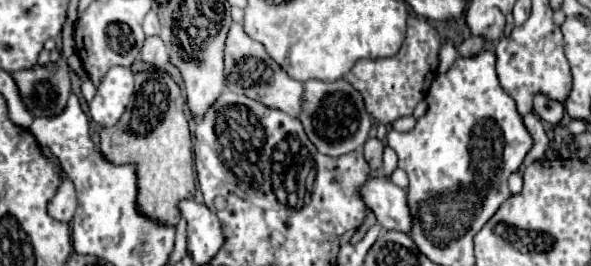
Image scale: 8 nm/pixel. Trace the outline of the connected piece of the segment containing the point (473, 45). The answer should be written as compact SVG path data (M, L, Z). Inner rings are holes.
M474 35L474 37L468 37L466 41L462 41L458 51L460 51L462 57L470 57L470 55L480 53L484 49L484 45L486 45L486 39L480 37L480 35Z

